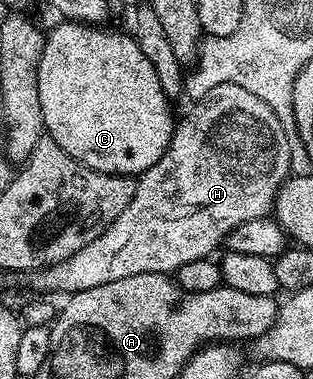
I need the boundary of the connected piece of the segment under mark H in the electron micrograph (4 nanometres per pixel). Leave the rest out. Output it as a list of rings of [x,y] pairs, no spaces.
[[[224,83],[211,89],[208,95],[200,101],[194,102],[192,106],[193,108],[186,113],[185,120],[182,123],[180,120],[174,126],[173,136],[169,147],[163,153],[163,157],[159,157],[159,161],[155,165],[151,165],[151,169],[147,169],[144,175],[136,180],[137,188],[127,205],[127,209],[123,209],[123,213],[119,213],[119,217],[115,217],[111,226],[102,235],[95,237],[95,241],[83,245],[83,249],[79,249],[79,253],[75,253],[58,263],[52,263],[50,267],[43,267],[40,271],[32,272],[33,287],[37,290],[34,292],[62,291],[62,296],[68,297],[74,295],[76,291],[95,289],[95,285],[107,285],[107,281],[120,281],[122,277],[135,277],[135,273],[175,273],[180,267],[191,261],[199,261],[212,256],[214,254],[212,251],[220,243],[222,246],[228,240],[229,234],[239,225],[243,225],[243,221],[264,219],[274,210],[277,194],[281,192],[281,186],[285,184],[285,180],[290,178],[289,166],[293,163],[293,151],[289,148],[289,135],[285,132],[288,131],[286,124],[281,123],[279,117],[275,117],[271,105],[267,105],[267,101],[259,101],[259,97],[255,97],[255,93],[247,93],[247,89],[234,83]]]

